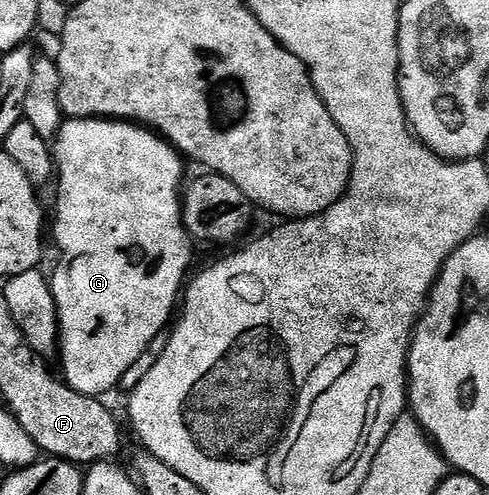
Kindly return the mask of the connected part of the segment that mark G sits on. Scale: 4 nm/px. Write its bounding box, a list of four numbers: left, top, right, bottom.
[49,118,193,396]

